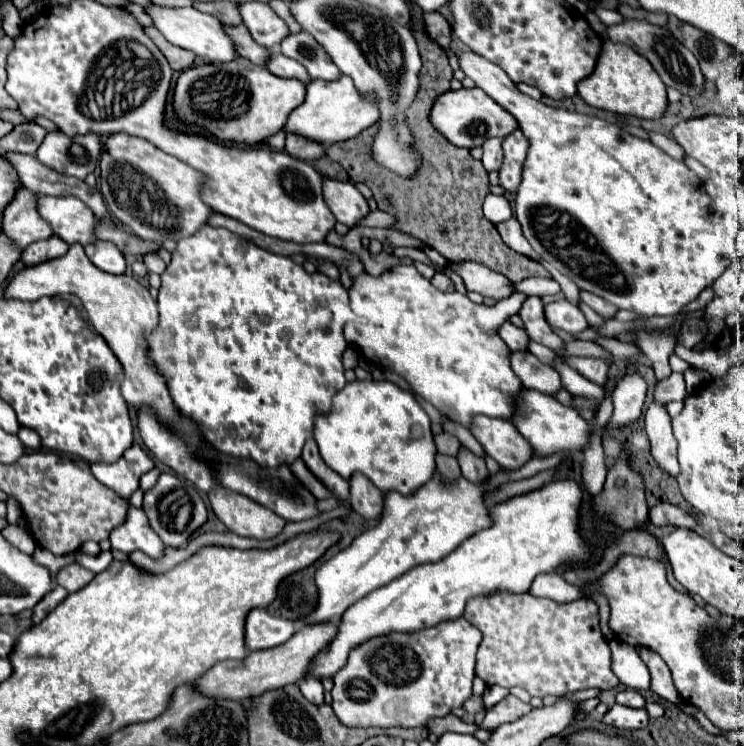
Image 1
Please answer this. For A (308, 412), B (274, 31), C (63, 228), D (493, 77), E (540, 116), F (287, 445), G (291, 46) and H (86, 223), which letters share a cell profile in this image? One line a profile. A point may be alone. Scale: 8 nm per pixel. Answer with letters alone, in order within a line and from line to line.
A F
B
C H
D E
G

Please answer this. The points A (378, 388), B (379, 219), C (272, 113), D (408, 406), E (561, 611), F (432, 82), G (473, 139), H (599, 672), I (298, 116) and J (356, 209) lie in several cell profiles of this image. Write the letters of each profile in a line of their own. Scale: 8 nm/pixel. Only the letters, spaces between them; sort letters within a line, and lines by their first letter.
A D
B
C
E H
F
G
I
J

